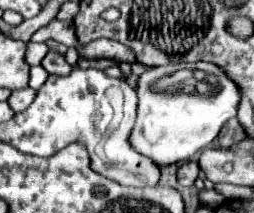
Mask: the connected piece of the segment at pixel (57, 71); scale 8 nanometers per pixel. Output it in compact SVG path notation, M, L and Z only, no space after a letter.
M50 51L50 53L44 57L42 67L44 67L50 75L58 75L58 77L60 77L60 75L70 75L70 71L74 69L72 65L68 65L68 63L66 63L64 55L54 53L54 51Z

